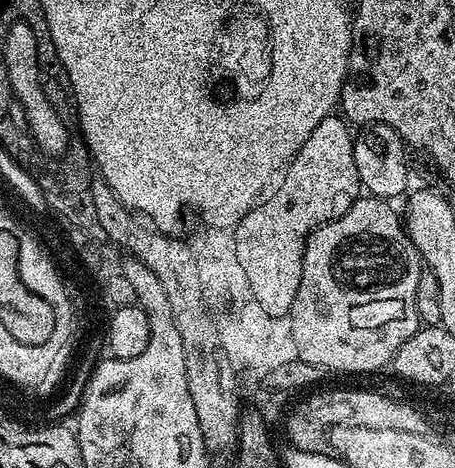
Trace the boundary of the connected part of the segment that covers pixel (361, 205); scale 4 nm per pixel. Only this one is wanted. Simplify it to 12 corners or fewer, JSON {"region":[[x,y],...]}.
{"region":[[389,200],[306,241],[303,366],[374,373],[420,328],[424,268]]}

